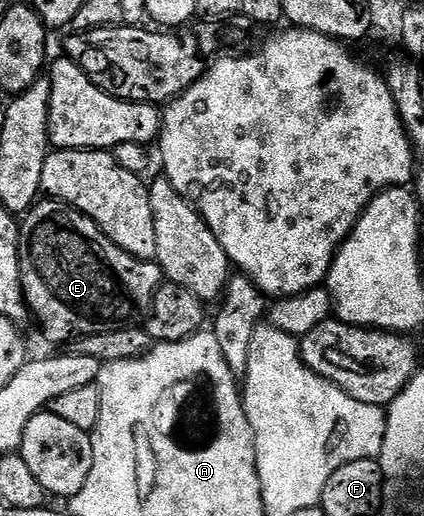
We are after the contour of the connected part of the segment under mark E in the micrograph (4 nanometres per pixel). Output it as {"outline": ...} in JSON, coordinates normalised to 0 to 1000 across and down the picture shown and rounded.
{"outline":[[[94,386],[85,395],[54,415],[52,434],[47,436],[47,539],[57,550],[57,578],[66,589],[66,605],[94,628],[94,638],[123,661],[160,661],[210,653],[224,645],[241,641],[278,641],[297,634],[316,634],[318,630],[337,632],[349,607],[358,599],[363,587],[363,572],[373,564],[373,556],[389,543],[387,529],[368,512],[366,504],[337,506],[316,494],[307,494],[297,486],[288,486],[288,479],[278,479],[248,452],[229,440],[217,426],[203,417],[193,417],[172,397],[160,397],[153,390],[130,386]]]}

